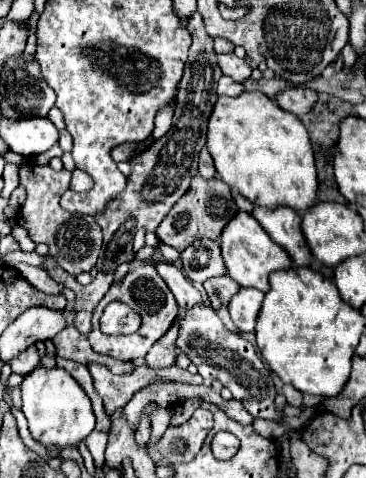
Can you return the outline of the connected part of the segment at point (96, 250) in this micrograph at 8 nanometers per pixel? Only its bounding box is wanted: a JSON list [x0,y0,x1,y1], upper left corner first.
[16,163,102,275]

